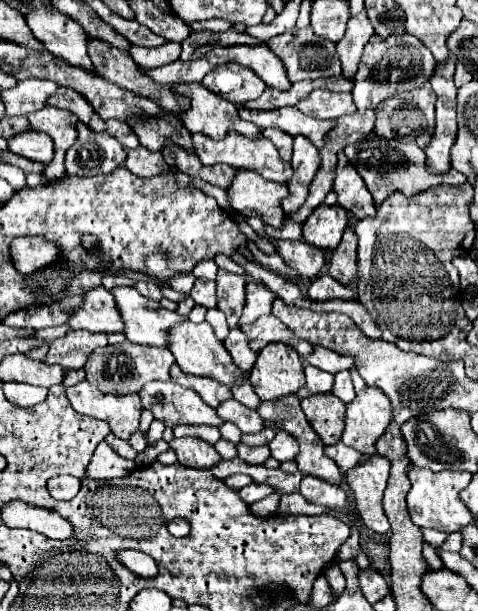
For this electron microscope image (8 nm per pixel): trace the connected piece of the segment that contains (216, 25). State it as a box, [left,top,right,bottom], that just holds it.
[190,18,231,32]

